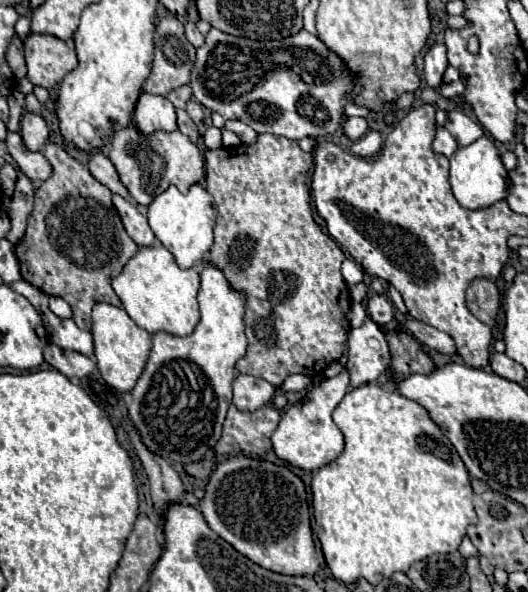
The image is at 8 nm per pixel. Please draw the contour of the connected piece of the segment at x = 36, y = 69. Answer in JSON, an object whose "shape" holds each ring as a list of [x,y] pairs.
{"shape":[[[30,34],[24,40],[24,58],[28,80],[34,86],[52,90],[62,78],[76,68],[76,52],[64,40],[48,34]]]}

